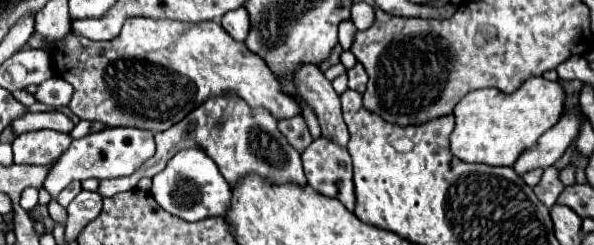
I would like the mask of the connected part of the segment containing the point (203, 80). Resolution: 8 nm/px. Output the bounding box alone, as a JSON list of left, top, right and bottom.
[29,18,301,134]

